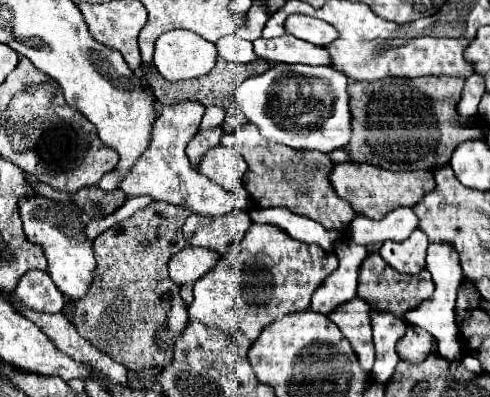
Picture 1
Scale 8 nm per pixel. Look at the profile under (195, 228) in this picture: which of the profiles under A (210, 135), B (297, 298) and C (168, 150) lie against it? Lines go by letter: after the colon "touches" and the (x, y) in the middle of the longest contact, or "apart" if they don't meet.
A: apart
B: touches (237, 241)
C: touches (221, 215)

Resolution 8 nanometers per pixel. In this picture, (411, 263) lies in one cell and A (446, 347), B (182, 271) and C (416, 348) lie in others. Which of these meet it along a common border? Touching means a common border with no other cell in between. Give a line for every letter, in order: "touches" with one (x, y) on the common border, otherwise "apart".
A: touches (426, 255)
B: apart
C: apart

